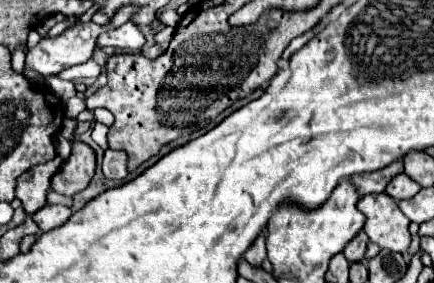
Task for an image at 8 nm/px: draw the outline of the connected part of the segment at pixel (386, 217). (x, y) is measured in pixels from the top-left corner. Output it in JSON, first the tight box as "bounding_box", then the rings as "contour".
{"bounding_box":[357,192,409,252],"contour":[[[385,192],[367,194],[357,202],[357,208],[367,218],[363,230],[371,242],[391,252],[405,252],[409,248],[409,218],[401,214],[393,198]]]}

